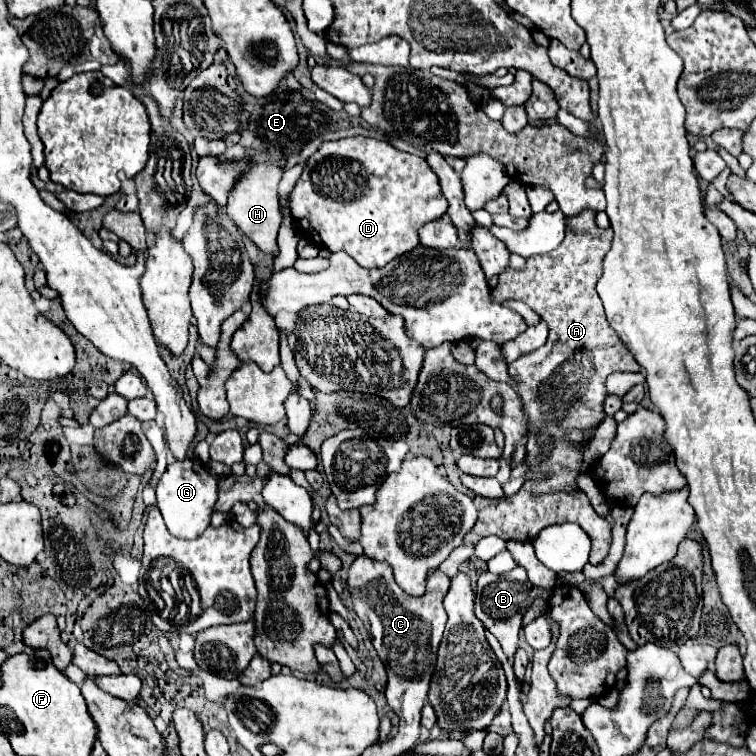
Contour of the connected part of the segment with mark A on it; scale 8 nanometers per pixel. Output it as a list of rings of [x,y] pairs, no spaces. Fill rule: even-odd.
[[[595,211],[567,217],[567,225],[567,235],[555,251],[529,257],[523,271],[507,269],[501,273],[501,279],[491,293],[491,299],[497,303],[503,299],[519,299],[527,305],[555,305],[543,307],[543,311],[555,311],[545,313],[555,319],[555,331],[549,331],[547,343],[527,359],[517,359],[509,365],[509,375],[515,379],[515,391],[523,401],[529,423],[525,455],[529,467],[525,473],[527,479],[513,497],[503,497],[479,511],[477,523],[467,535],[467,543],[487,535],[525,543],[533,541],[553,523],[579,523],[591,537],[589,563],[597,565],[607,557],[611,527],[605,517],[599,517],[593,511],[587,495],[575,485],[583,465],[581,447],[565,443],[565,435],[567,431],[577,429],[589,439],[589,431],[605,419],[603,401],[607,397],[607,375],[613,371],[641,371],[641,367],[609,327],[601,299],[595,291],[595,283],[603,273],[601,261],[611,247],[613,231],[595,225]]]

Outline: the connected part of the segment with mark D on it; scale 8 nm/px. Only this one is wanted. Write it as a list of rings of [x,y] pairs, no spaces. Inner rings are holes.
[[[361,135],[321,143],[319,151],[309,157],[301,179],[291,191],[291,213],[299,231],[319,247],[349,253],[361,267],[385,267],[395,257],[409,253],[419,245],[417,231],[425,223],[439,219],[445,211],[447,199],[441,195],[437,175],[423,157]]]

